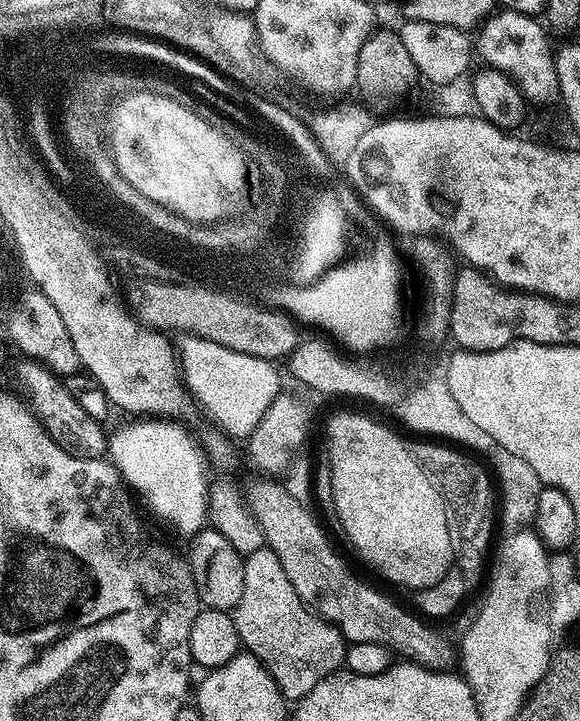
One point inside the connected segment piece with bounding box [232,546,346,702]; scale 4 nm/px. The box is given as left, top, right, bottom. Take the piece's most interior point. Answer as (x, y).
(298, 648)

